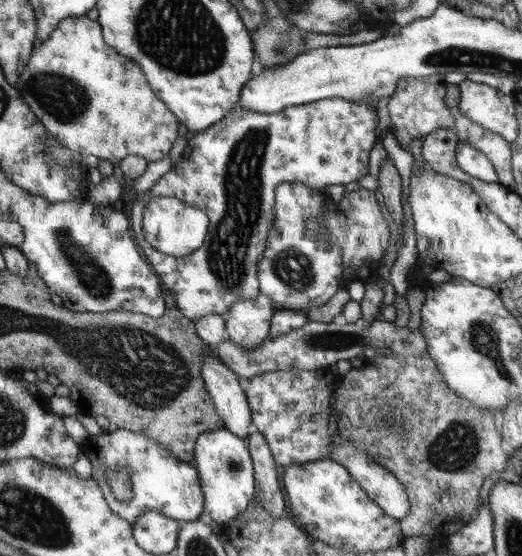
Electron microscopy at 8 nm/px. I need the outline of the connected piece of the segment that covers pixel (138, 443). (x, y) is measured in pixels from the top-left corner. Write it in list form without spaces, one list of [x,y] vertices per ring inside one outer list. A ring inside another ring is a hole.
[[[116,429],[113,432],[103,430],[99,436],[89,435],[84,445],[86,458],[93,467],[92,479],[103,488],[111,510],[120,518],[128,520],[132,526],[141,514],[149,510],[158,510],[160,514],[166,514],[178,522],[194,522],[204,512],[205,492],[195,464],[176,459],[167,447],[147,438],[145,433],[136,434],[135,431],[126,429]],[[115,468],[126,468],[131,476],[134,494],[126,503],[116,499],[115,492],[112,492],[109,471]]]

